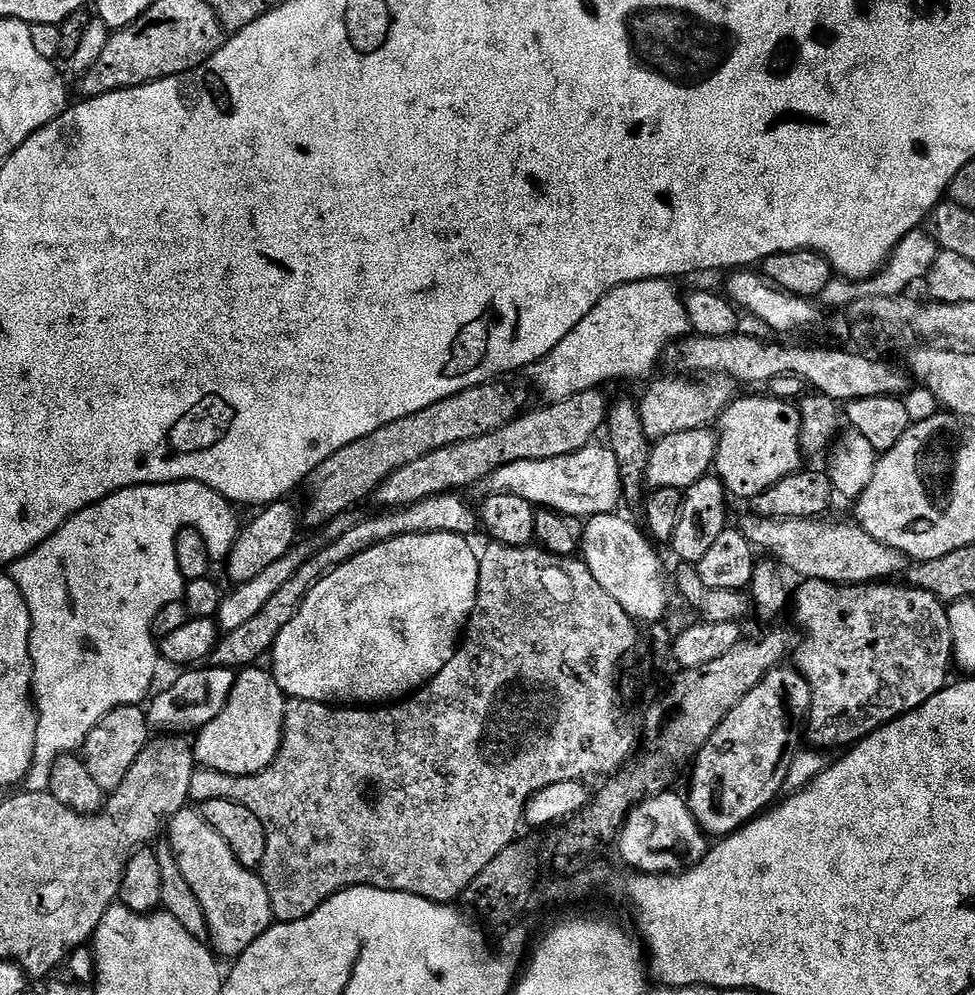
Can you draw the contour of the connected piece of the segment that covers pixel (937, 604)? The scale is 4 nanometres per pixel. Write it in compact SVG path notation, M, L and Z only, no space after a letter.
M804 580L797 592L795 589L794 608L796 604L796 620L800 623L801 629L799 628L799 631L802 633L802 639L794 649L794 660L796 658L794 668L804 677L812 691L812 710L806 721L806 732L807 735L808 732L812 735L813 742L817 744L813 745L817 749L840 748L839 750L844 750L853 744L859 744L860 741L866 739L890 721L897 720L899 716L907 716L915 708L921 708L930 698L934 698L943 688L948 687L950 683L948 671L953 671L954 657L948 609L945 601L938 599L934 594L930 594L925 588L914 588L901 584L900 582L877 582L874 584L841 586L825 580Z

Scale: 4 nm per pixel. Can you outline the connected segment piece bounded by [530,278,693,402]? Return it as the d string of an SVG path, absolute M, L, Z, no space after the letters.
M668 278L639 280L618 286L603 296L548 356L532 365L530 375L545 396L543 399L565 400L579 392L600 388L607 380L651 377L664 356L664 347L683 341L693 331L685 297L672 284L675 283Z

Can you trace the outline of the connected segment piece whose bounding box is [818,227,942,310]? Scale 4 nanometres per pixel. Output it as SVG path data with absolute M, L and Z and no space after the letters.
M918 227L913 232L905 232L896 247L891 249L888 263L883 265L880 271L873 275L872 279L857 282L843 278L833 278L820 293L818 297L819 303L824 308L826 306L828 308L847 310L857 300L866 300L870 296L905 295L909 291L907 288L911 284L916 284L919 280L921 283L927 277L930 266L934 266L934 258L938 258L940 251L942 251L940 241L931 231L925 230L923 227Z

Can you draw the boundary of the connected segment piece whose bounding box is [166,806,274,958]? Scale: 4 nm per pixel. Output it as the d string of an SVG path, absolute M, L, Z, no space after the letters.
M185 806L180 812L171 813L166 824L166 842L172 847L182 878L186 878L194 898L202 905L202 914L206 914L208 940L215 955L240 956L274 923L270 894L266 894L263 880L239 861L226 838L195 807Z

